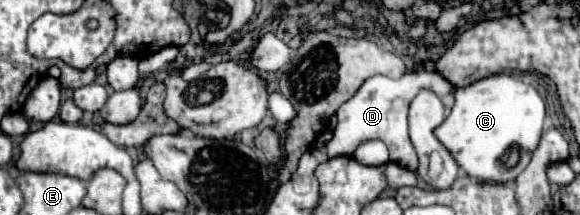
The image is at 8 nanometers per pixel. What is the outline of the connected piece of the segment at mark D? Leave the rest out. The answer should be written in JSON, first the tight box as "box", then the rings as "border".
{"box":[325,73,451,169],"border":[[[405,73],[399,79],[391,79],[385,75],[375,75],[369,77],[359,91],[339,107],[337,111],[337,127],[333,131],[331,141],[325,143],[325,151],[329,157],[337,155],[351,155],[357,145],[371,141],[371,139],[381,139],[389,147],[391,161],[399,163],[401,167],[407,169],[417,169],[417,153],[413,149],[413,143],[409,139],[407,131],[407,109],[411,99],[419,93],[419,89],[433,89],[433,91],[443,91],[443,97],[451,93],[451,83],[447,83],[439,73]]]}

